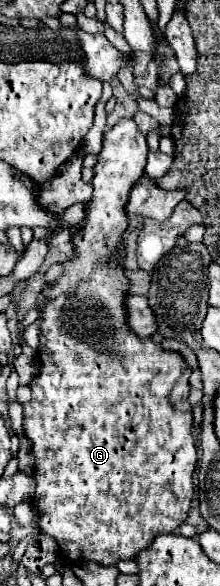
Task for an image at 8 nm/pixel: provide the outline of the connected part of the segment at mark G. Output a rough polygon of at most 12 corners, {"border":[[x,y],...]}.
{"border":[[103,137],[43,291],[39,525],[115,565],[193,501],[191,367],[127,327],[147,141]]}

